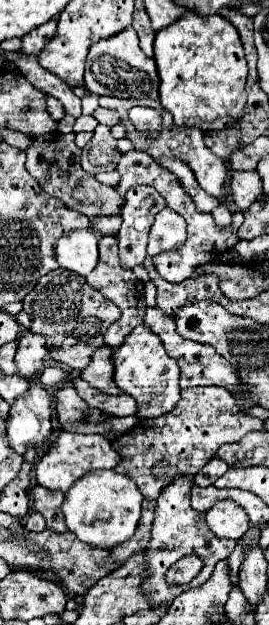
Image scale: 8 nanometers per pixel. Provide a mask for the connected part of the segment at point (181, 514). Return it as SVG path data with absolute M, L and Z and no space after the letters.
M173 479L173 483L169 483L169 487L165 487L165 491L161 491L161 495L157 497L157 509L155 509L155 521L153 521L153 533L151 533L153 537L151 537L151 543L147 549L149 579L143 583L143 589L149 591L153 607L159 607L159 605L175 599L177 595L181 595L181 589L183 589L181 585L169 587L165 583L167 569L173 567L181 557L197 555L203 559L203 569L189 585L189 587L199 587L211 577L217 561L227 559L237 545L237 541L231 541L231 539L217 539L217 535L213 535L209 531L209 527L205 523L205 515L191 507L189 499L191 499L193 485L195 485L193 479Z

